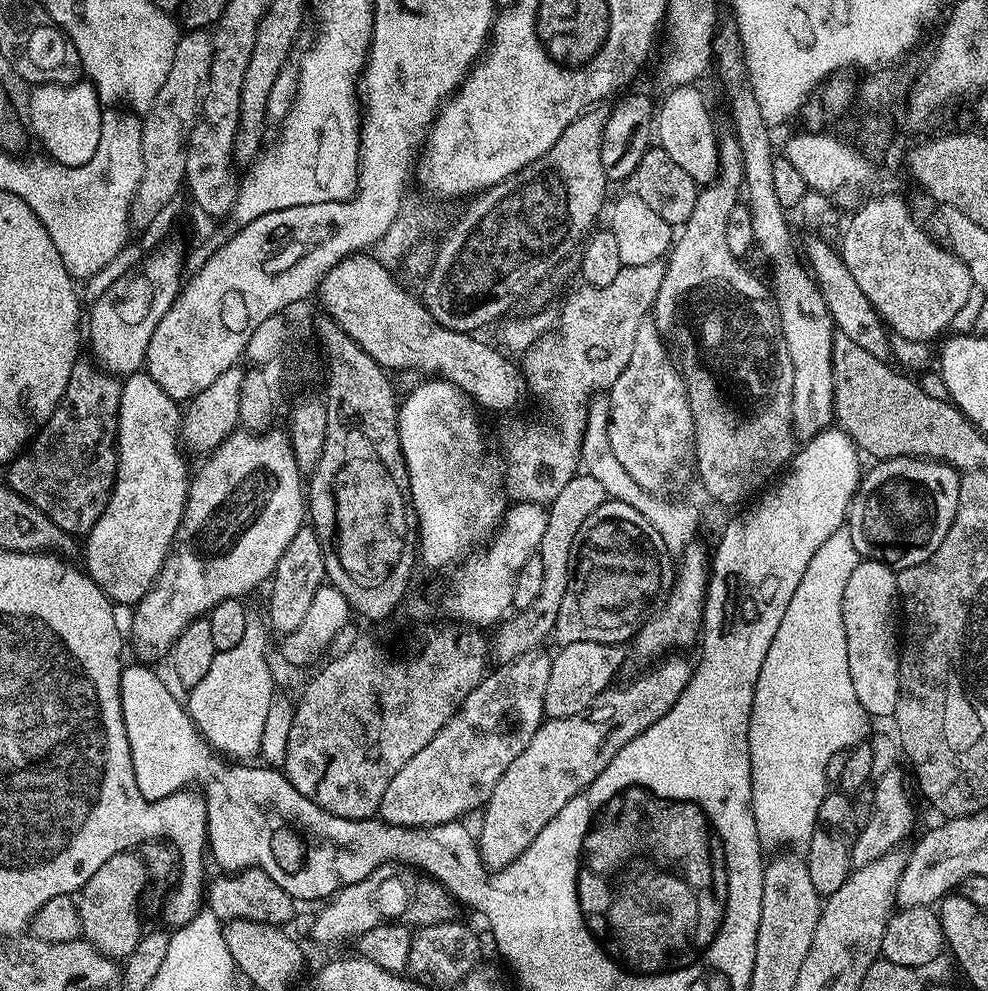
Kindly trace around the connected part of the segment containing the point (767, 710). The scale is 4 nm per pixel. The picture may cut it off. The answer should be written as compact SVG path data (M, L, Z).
M847 526L839 528L822 542L797 590L794 590L794 598L790 598L786 614L782 614L782 626L778 626L778 634L774 634L774 642L770 642L770 651L766 653L766 662L762 662L762 674L758 674L748 745L752 771L752 813L756 833L765 849L780 850L791 846L800 850L808 845L814 834L818 806L822 806L830 791L826 774L830 758L839 752L848 752L867 737L864 735L868 732L870 717L862 710L862 702L858 702L854 694L854 682L850 682L850 662L846 662L846 626L842 616L843 595L850 575L861 559Z

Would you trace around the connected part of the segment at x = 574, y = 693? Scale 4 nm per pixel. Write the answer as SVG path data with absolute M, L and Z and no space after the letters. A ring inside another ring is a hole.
M574 642L563 645L560 653L552 656L550 682L546 682L544 715L547 719L570 718L591 708L609 691L612 679L624 664L624 644L606 642ZM609 683L609 684L608 684Z

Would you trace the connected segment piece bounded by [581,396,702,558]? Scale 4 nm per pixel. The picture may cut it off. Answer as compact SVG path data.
M604 396L593 397L589 401L587 428L584 431L583 450L581 452L583 469L587 475L597 479L606 490L609 499L626 503L634 507L648 522L654 530L661 534L662 542L665 543L667 552L674 558L683 555L685 549L696 539L696 532L700 528L702 516L699 510L692 504L686 502L676 502L674 504L664 500L661 495L647 491L640 486L634 478L622 467L615 457L615 453L610 443L609 436L609 406L608 399Z

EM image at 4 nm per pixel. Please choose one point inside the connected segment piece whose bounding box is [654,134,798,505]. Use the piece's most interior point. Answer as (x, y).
(721, 318)

